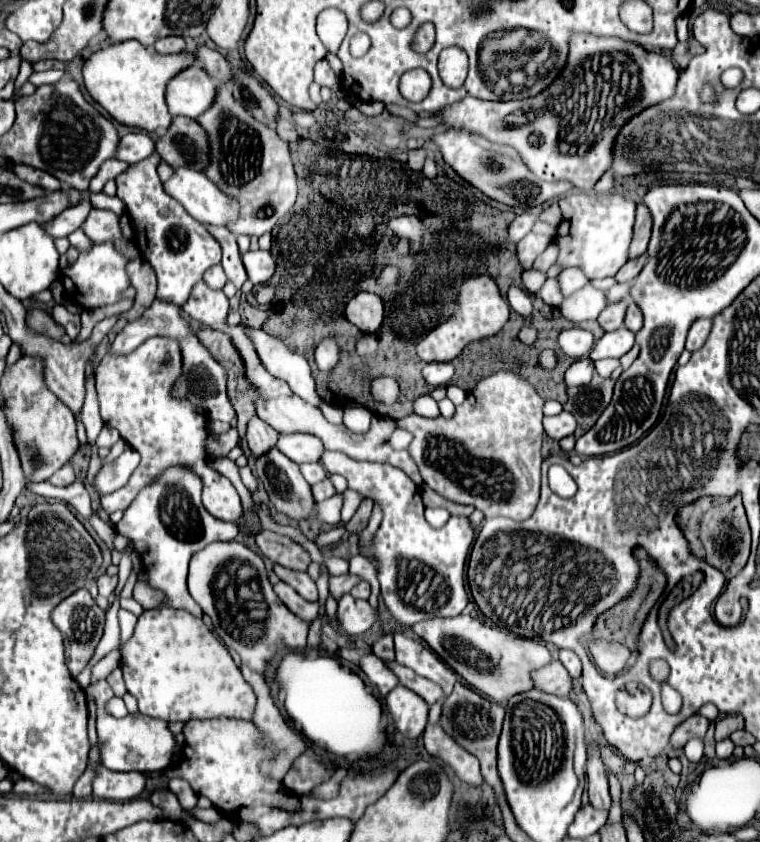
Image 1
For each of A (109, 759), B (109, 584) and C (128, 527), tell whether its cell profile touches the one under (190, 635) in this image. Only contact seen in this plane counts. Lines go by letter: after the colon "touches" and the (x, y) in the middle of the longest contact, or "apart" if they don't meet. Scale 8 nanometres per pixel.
A: touches (153, 717)
B: apart
C: touches (181, 609)

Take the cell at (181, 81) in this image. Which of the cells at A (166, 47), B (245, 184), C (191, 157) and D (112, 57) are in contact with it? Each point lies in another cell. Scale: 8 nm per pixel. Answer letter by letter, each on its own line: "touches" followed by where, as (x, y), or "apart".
A: apart
B: touches (212, 105)
C: touches (185, 116)
D: touches (168, 84)

